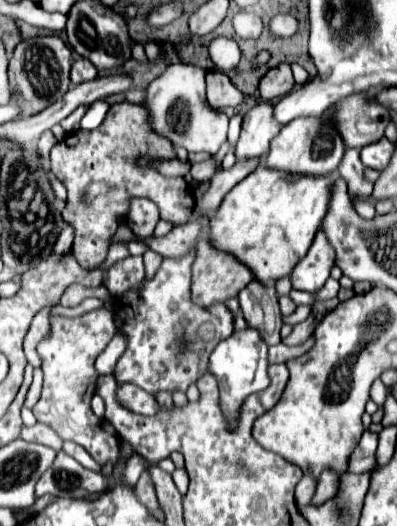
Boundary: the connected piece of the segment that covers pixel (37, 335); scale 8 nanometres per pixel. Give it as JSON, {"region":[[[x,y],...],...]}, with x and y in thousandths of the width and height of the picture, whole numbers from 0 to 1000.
{"region":[[[134,580],[103,587],[83,605],[83,614],[73,622],[73,633],[63,641],[63,675],[68,688],[83,698],[103,698],[103,681],[93,675],[93,652],[116,641],[126,625],[123,599]]]}

